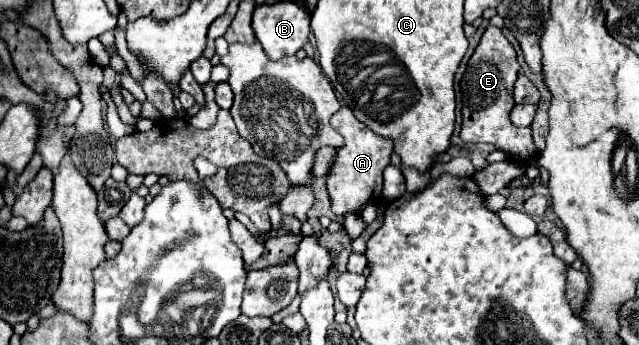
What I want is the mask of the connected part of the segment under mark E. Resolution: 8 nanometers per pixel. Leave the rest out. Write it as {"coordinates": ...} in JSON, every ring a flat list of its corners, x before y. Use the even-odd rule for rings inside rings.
{"coordinates":[[489,26,481,36,479,46,469,58,467,70,461,80,463,94,463,126,459,138,463,142,487,142,507,152,511,160,525,164,531,156,537,156,537,150,531,140,531,128,515,128,509,122,509,112,515,106,513,102,513,84,517,80,519,64,513,46,507,42,503,32,495,26]]}

